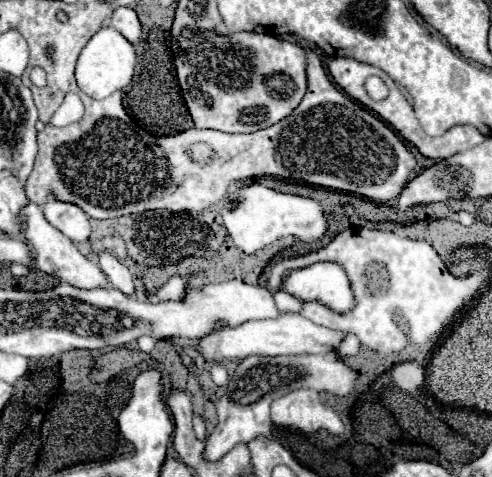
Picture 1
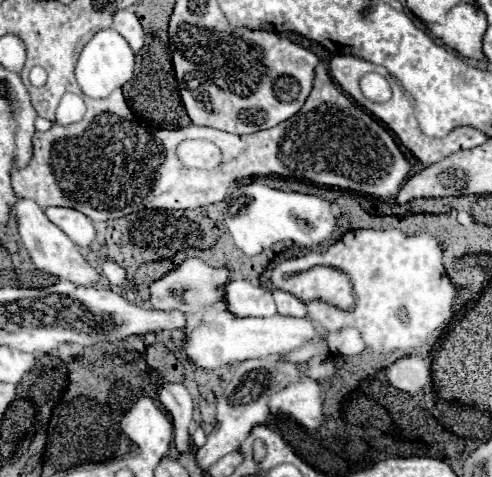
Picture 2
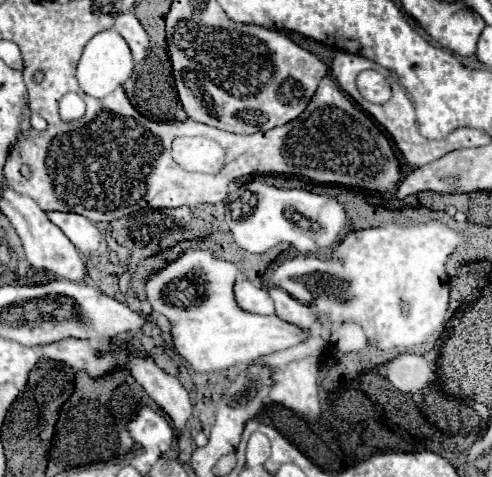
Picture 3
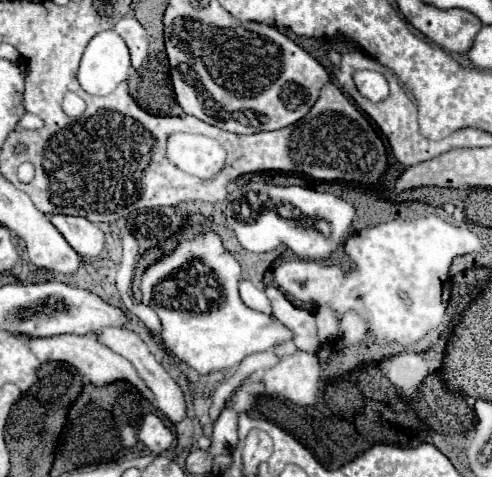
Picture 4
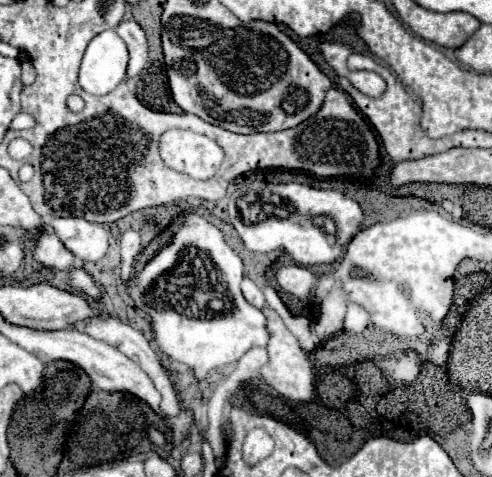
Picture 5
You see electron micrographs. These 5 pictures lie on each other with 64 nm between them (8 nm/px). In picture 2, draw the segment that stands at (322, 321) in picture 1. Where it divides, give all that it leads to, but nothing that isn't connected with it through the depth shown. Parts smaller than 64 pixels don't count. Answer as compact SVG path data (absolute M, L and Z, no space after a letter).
M350 230L346 232L336 244L332 244L324 254L310 252L306 256L290 258L280 262L272 270L272 282L278 284L278 278L286 278L298 272L306 270L306 264L318 264L318 266L330 266L346 272L352 280L356 302L350 310L340 310L334 306L326 306L326 302L316 300L308 304L308 320L320 324L326 330L338 330L344 326L358 328L362 332L362 338L366 346L374 352L394 352L394 350L408 350L418 348L418 356L427 358L433 346L445 332L452 318L452 304L454 296L458 294L456 286L448 280L442 260L440 260L440 238L430 232L418 232L414 236L406 236L400 230Z

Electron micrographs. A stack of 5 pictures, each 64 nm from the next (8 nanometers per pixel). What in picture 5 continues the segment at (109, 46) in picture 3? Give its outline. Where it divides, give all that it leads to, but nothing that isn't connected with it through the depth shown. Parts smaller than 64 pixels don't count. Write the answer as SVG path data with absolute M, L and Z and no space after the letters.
M104 30L92 38L80 66L80 86L88 94L110 94L124 78L128 68L128 48L114 30Z

